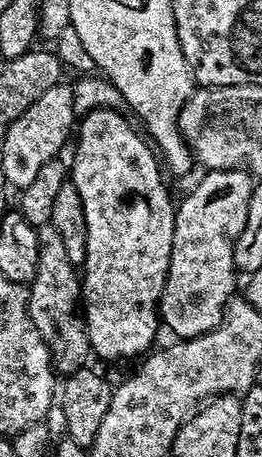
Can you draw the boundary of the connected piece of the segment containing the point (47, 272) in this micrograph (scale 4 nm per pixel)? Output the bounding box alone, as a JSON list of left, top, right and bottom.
[28,225,92,375]

